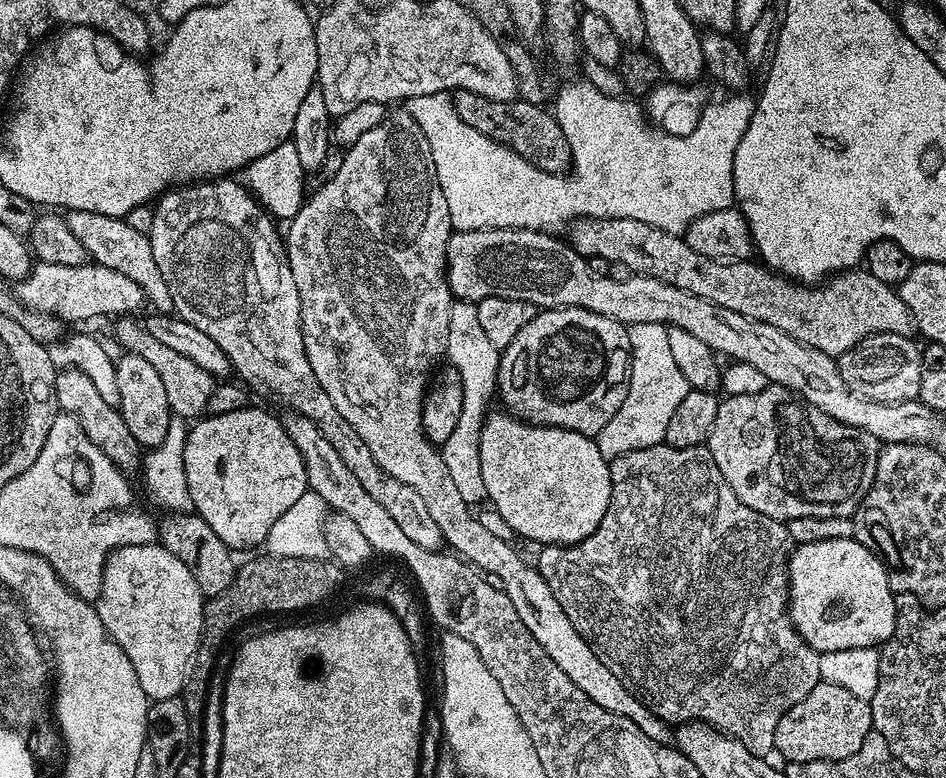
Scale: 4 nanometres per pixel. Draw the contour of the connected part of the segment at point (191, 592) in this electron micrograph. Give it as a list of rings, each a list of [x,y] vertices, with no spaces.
[[[159,542],[116,548],[108,555],[104,567],[104,589],[94,603],[106,634],[124,651],[126,658],[130,658],[130,666],[134,666],[134,674],[138,674],[138,682],[149,701],[181,695],[188,669],[200,649],[206,603],[206,598],[198,590],[198,582],[194,582],[194,574],[186,570],[186,565]]]

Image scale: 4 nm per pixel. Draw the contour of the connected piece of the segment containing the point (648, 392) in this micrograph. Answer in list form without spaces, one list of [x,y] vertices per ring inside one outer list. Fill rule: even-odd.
[[[638,322],[627,325],[627,330],[632,347],[632,371],[628,374],[626,402],[618,406],[618,414],[614,414],[614,418],[610,418],[610,422],[606,422],[606,426],[602,426],[602,430],[594,438],[598,450],[602,450],[609,462],[630,450],[642,450],[646,446],[664,443],[670,417],[690,391],[682,370],[678,370],[678,365],[674,362],[665,325]]]

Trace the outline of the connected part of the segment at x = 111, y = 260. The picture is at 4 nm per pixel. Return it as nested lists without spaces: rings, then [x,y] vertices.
[[[86,210],[68,212],[67,222],[74,230],[74,234],[84,243],[85,249],[94,255],[95,263],[106,266],[110,270],[118,270],[118,274],[126,274],[142,286],[144,299],[149,305],[153,304],[155,311],[160,314],[172,312],[172,299],[170,298],[170,286],[166,286],[166,278],[162,270],[158,270],[158,262],[154,262],[154,250],[150,250],[150,242],[147,235],[138,233],[133,227],[128,226],[124,218],[119,216],[107,216],[106,214],[94,214]]]

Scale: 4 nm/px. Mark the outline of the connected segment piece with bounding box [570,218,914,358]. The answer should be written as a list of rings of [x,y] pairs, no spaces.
[[[602,218],[577,220],[571,225],[570,243],[579,256],[606,258],[610,264],[621,264],[638,276],[658,278],[670,286],[678,286],[678,290],[686,290],[690,294],[698,294],[718,306],[726,306],[726,310],[734,310],[734,314],[742,314],[751,320],[766,322],[766,326],[774,326],[782,330],[782,334],[790,334],[798,342],[810,346],[814,350],[822,350],[822,354],[839,358],[846,350],[858,346],[866,338],[874,334],[898,334],[911,337],[914,332],[912,315],[902,302],[899,291],[886,282],[878,282],[867,267],[857,266],[846,272],[837,272],[827,280],[815,285],[797,284],[787,276],[773,272],[763,263],[747,260],[715,260],[698,254],[687,245],[683,235],[675,236],[666,230],[658,230],[658,226],[650,226],[646,222],[634,222],[634,218]]]

